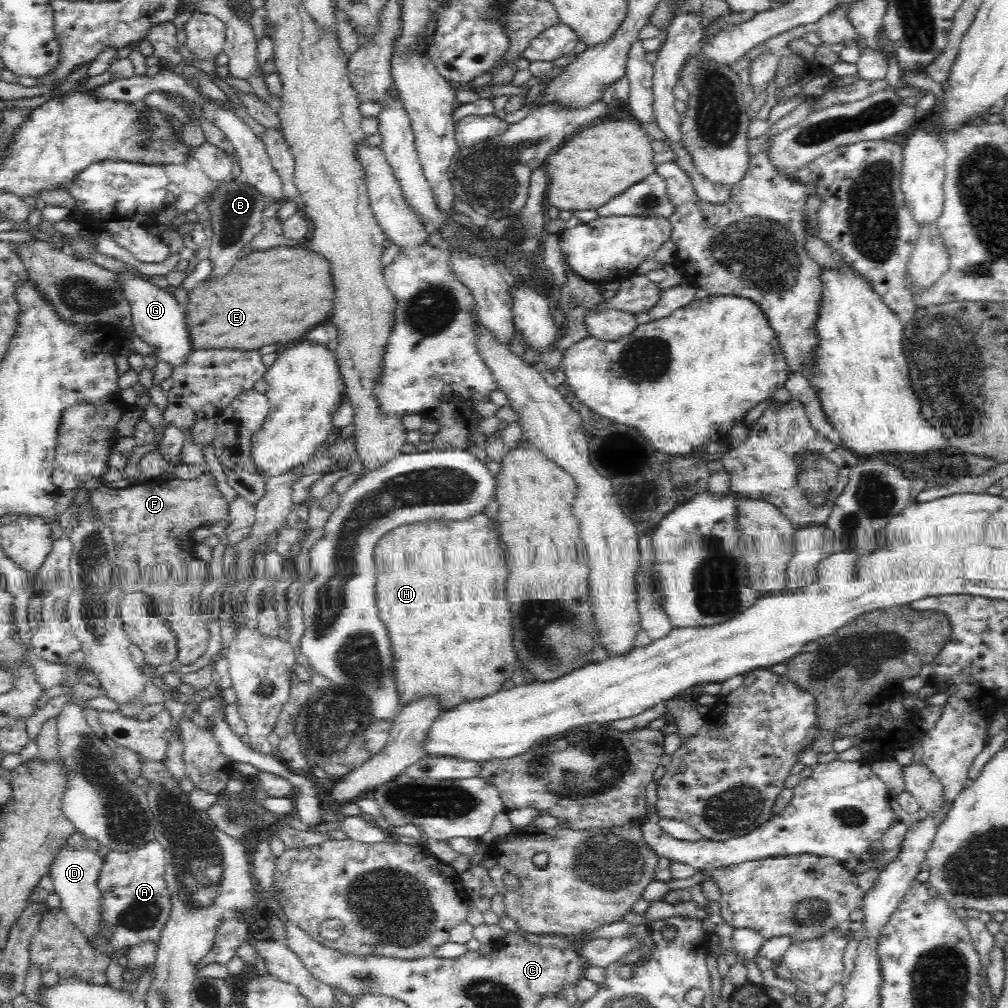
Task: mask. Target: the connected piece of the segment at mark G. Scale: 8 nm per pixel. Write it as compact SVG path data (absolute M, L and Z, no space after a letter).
M120 272L115 276L118 278L119 286L122 286L122 297L130 304L131 328L134 328L134 332L154 348L157 360L169 362L173 367L182 364L186 356L193 354L184 322L185 309L181 308L168 289L158 288L132 272Z

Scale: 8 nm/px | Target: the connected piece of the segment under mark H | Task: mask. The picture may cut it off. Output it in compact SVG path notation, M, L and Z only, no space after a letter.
M484 508L472 516L450 520L449 518L434 518L424 522L412 522L397 526L394 530L386 533L378 542L375 548L375 563L377 570L376 596L378 617L386 622L386 628L390 630L392 640L392 654L394 654L394 676L398 684L398 695L402 705L413 702L416 699L427 695L438 697L442 711L446 711L456 704L467 701L485 698L502 690L502 686L513 676L517 666L517 659L511 647L511 615L508 609L506 578L509 572L506 566L504 549L498 546L498 533L495 530L495 521L490 520L483 513Z

